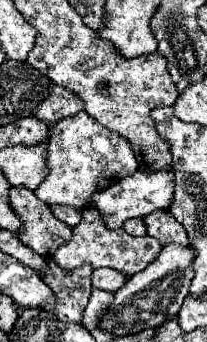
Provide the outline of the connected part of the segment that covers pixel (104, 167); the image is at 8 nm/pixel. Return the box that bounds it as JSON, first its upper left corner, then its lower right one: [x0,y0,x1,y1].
[34,110,138,210]

